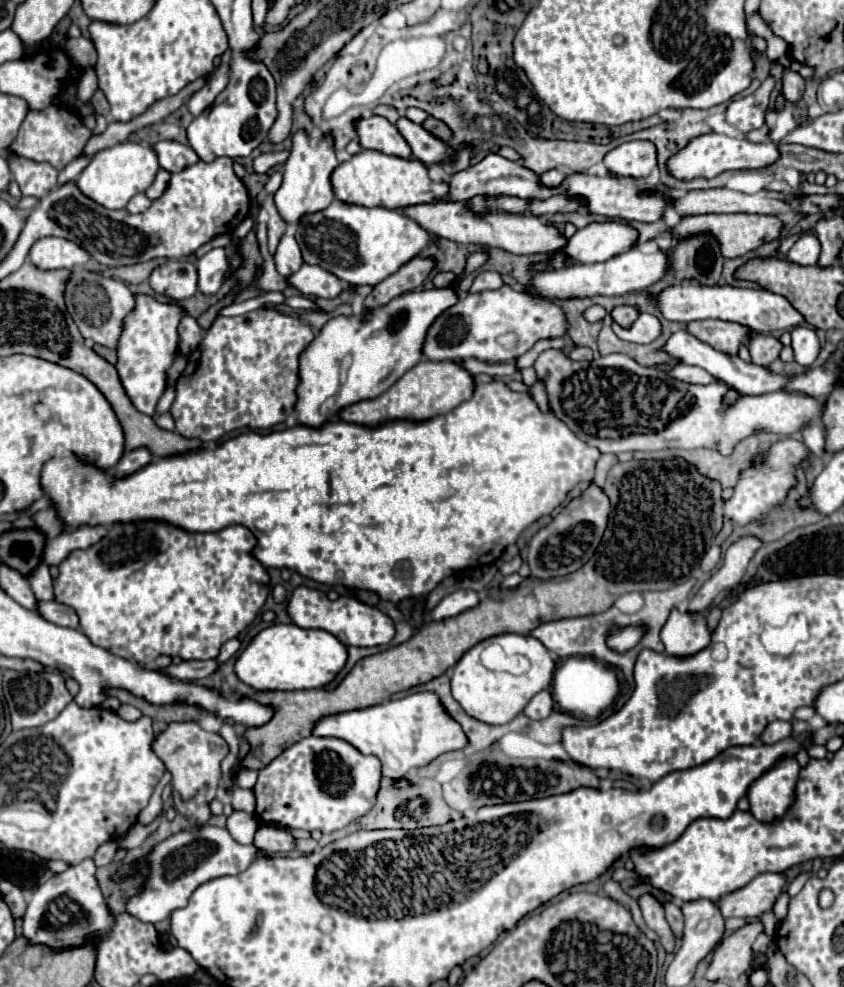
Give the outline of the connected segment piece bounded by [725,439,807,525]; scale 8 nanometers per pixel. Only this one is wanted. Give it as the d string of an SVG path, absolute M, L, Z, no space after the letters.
M785 439L779 441L771 447L771 455L767 465L761 465L757 469L749 469L743 479L739 481L739 485L735 487L733 497L725 503L725 515L733 519L733 523L745 525L751 519L759 519L763 513L767 513L773 505L777 505L779 501L783 501L785 491L795 483L793 477L793 467L799 465L803 459L807 457L807 447L801 441L795 439Z

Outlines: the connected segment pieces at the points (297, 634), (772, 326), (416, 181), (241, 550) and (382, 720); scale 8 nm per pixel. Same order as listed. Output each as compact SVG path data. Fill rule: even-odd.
M293 623L259 631L235 661L235 675L259 691L321 689L329 685L347 661L347 649L327 631L301 629Z
M675 281L655 297L655 307L661 311L661 315L667 321L689 323L695 319L723 319L723 321L735 321L735 323L747 325L753 331L765 333L765 335L805 323L805 317L783 295L777 295L765 289L757 291L757 289L741 289L731 285L705 287L699 283L685 285Z
M361 151L353 155L351 161L341 163L333 171L331 183L339 201L353 203L359 207L401 209L407 205L439 201L449 193L449 185L445 181L433 181L429 177L429 169L419 159L403 159L379 151Z
M137 521L137 523L115 523L113 529L109 529L107 537L103 537L99 543L87 547L87 549L77 549L71 551L61 563L59 563L59 575L53 579L53 593L55 601L69 605L75 609L79 621L81 621L81 631L89 637L93 645L99 645L107 651L111 651L117 657L137 661L145 667L153 667L153 661L157 655L169 655L169 657L181 657L181 659L215 659L219 653L219 647L237 637L259 613L261 605L265 603L269 595L269 575L265 567L251 555L251 549L255 547L255 537L247 527L241 525L231 525L219 533L187 533L183 529L177 529L167 523L159 521Z
M419 691L403 699L391 699L367 709L323 717L315 725L313 735L339 737L357 747L363 755L379 757L383 765L383 777L389 779L399 779L413 769L429 765L443 753L457 751L469 745L469 739L463 733L461 725L449 715L441 699L431 691Z

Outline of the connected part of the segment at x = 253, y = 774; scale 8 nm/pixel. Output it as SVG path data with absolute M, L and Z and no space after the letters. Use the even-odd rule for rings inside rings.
M239 769L235 773L235 787L243 787L243 789L253 789L257 783L257 771L249 771L249 769Z

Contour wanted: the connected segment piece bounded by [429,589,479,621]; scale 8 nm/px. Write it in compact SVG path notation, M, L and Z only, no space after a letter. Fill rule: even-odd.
M457 589L453 593L449 593L447 597L443 597L431 611L429 617L433 621L439 619L447 619L447 617L455 617L471 607L475 607L479 603L479 595L473 589Z

